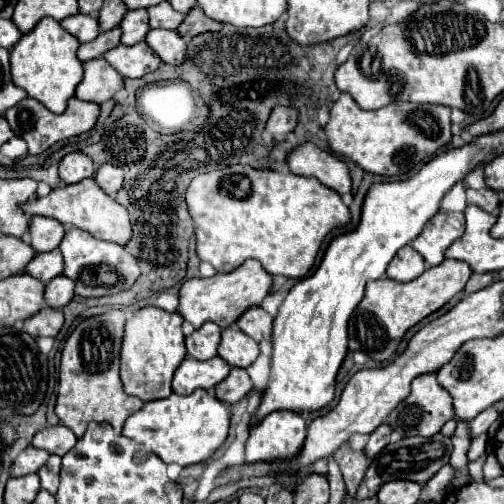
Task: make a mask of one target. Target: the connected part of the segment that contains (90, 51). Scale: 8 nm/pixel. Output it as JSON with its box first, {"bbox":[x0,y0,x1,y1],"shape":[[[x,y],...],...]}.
{"bbox":[78,29,120,61],"shape":[[[110,29],[110,31],[104,31],[100,33],[94,41],[88,41],[88,43],[82,43],[78,47],[78,59],[80,61],[86,61],[86,59],[94,59],[94,57],[102,57],[108,49],[116,47],[120,43],[120,29]]]}

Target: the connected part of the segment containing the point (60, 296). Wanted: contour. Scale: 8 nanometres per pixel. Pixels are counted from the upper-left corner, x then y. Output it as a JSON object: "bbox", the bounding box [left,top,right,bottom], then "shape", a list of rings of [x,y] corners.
{"bbox":[44,275,74,309],"shape":[[[64,275],[54,277],[54,279],[48,281],[46,287],[44,287],[44,299],[46,299],[46,305],[48,305],[48,307],[62,309],[72,297],[74,297],[74,285],[72,285],[72,281],[68,281],[68,277],[64,277]]]}

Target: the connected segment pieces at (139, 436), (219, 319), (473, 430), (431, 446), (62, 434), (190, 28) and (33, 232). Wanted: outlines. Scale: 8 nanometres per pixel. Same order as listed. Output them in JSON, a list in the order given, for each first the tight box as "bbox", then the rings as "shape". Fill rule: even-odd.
[{"bbox":[122,389,230,467],"shape":[[[196,389],[192,395],[172,393],[166,399],[144,403],[140,411],[126,419],[122,435],[130,437],[146,453],[158,455],[164,463],[178,463],[182,467],[210,459],[228,437],[230,413],[228,409],[204,389]]]},{"bbox":[178,259,272,329],"shape":[[[256,259],[244,261],[238,269],[230,273],[216,273],[210,279],[188,279],[182,283],[178,293],[178,313],[192,323],[194,329],[200,329],[204,323],[212,321],[220,329],[230,327],[250,305],[260,305],[266,293],[272,287],[272,275],[262,269]]]},{"bbox":[468,407,498,439],"shape":[[[494,407],[486,409],[484,413],[480,413],[478,417],[474,417],[472,421],[468,421],[468,429],[470,429],[470,439],[482,435],[488,431],[488,427],[498,419],[498,411]]]},{"bbox":[356,435,452,499],"shape":[[[436,435],[436,437],[404,437],[396,443],[390,443],[382,449],[382,453],[378,453],[360,487],[358,487],[358,493],[356,493],[356,499],[368,499],[368,497],[374,497],[380,489],[382,483],[390,481],[390,479],[408,479],[408,481],[416,481],[416,483],[422,483],[422,481],[428,481],[432,475],[438,473],[438,469],[442,465],[448,463],[450,459],[450,451],[452,451],[452,443],[450,443],[450,437],[444,437],[444,435]],[[368,479],[370,479],[370,485],[368,485]]]},{"bbox":[32,425,76,455],"shape":[[[54,425],[54,427],[44,427],[40,429],[34,439],[32,439],[32,445],[38,447],[38,449],[44,449],[48,453],[56,453],[56,455],[64,455],[68,453],[74,445],[76,445],[76,435],[64,427],[64,425]]]},{"bbox":[176,7,222,39],"shape":[[[194,7],[194,9],[190,9],[190,13],[184,17],[184,23],[176,31],[184,39],[190,39],[194,35],[200,35],[200,33],[206,33],[206,31],[220,31],[220,29],[222,29],[220,23],[206,17],[200,7]]]},{"bbox":[28,215,64,253],"shape":[[[34,215],[28,225],[28,235],[30,235],[32,249],[36,249],[38,253],[52,251],[60,245],[64,237],[64,225],[60,225],[56,219]]]}]

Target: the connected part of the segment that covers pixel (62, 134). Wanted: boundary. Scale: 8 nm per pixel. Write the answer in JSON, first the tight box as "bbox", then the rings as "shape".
{"bbox":[4,97,100,155],"shape":[[[26,97],[24,101],[20,101],[20,105],[14,105],[12,109],[8,109],[4,113],[4,117],[10,123],[12,131],[28,143],[28,153],[38,155],[38,153],[46,151],[48,147],[52,147],[56,141],[76,137],[76,135],[80,135],[84,131],[90,131],[94,127],[96,119],[98,119],[98,113],[100,113],[100,109],[98,109],[96,103],[86,103],[86,101],[80,101],[80,99],[72,97],[72,99],[68,99],[68,109],[64,113],[56,115],[56,113],[48,111],[36,99]]]}

